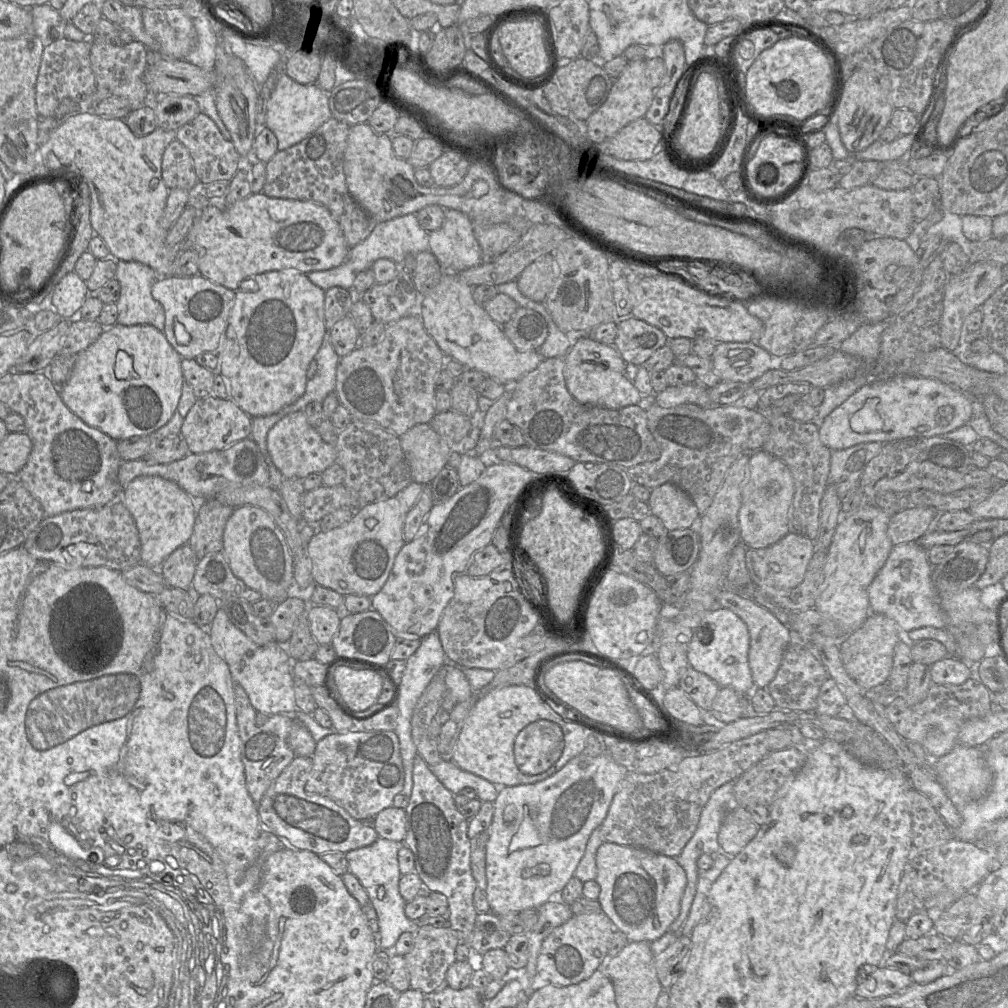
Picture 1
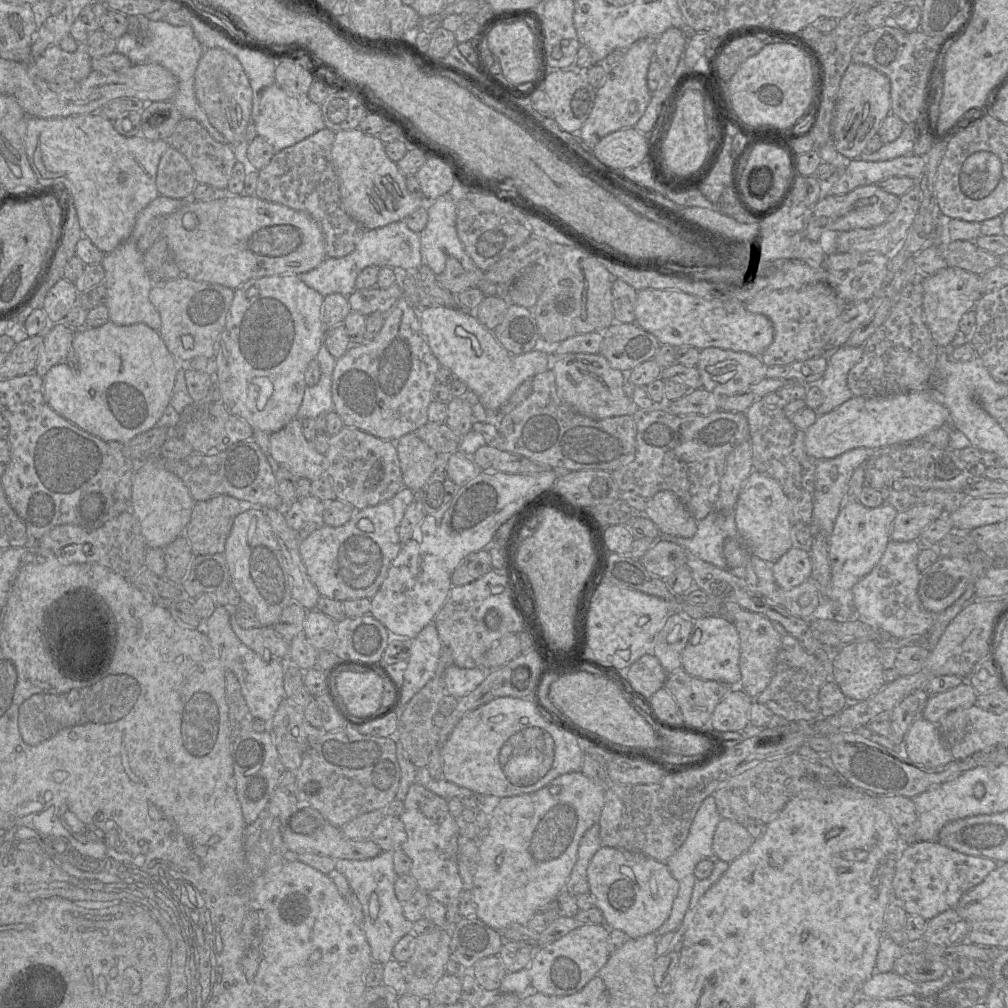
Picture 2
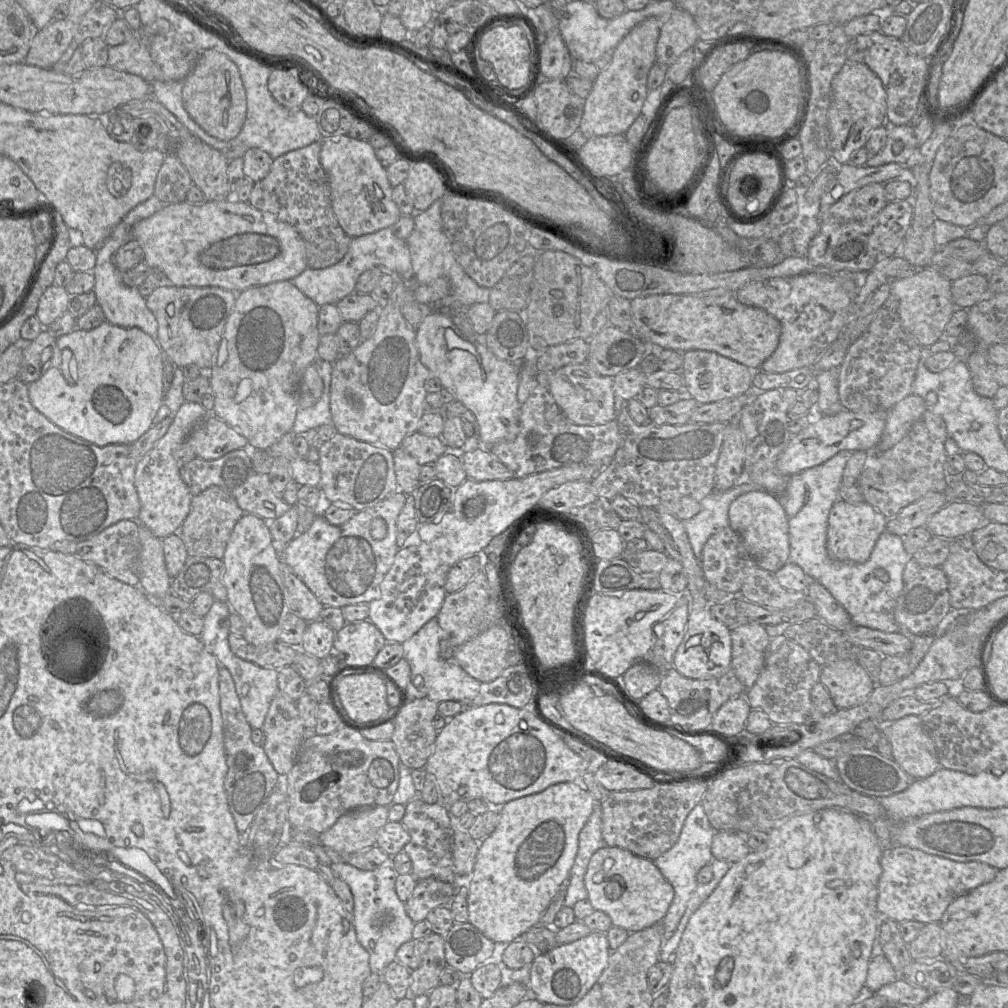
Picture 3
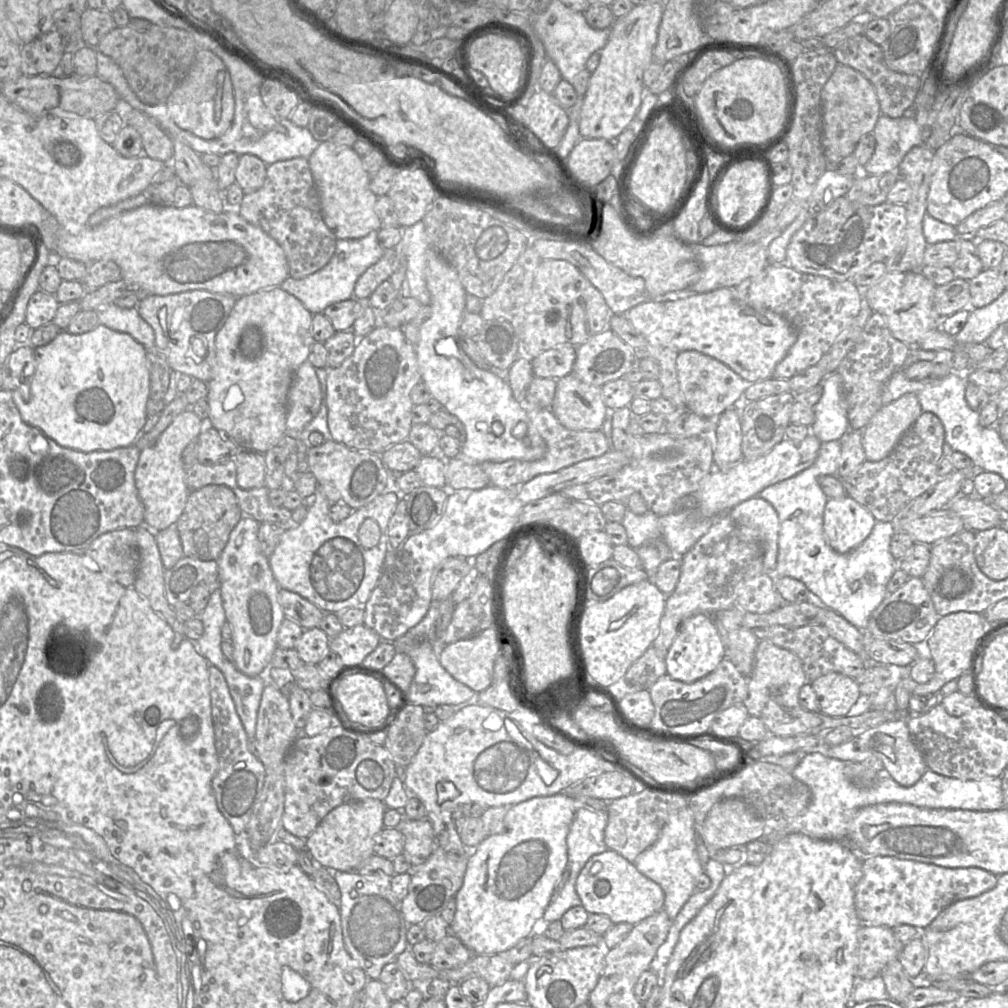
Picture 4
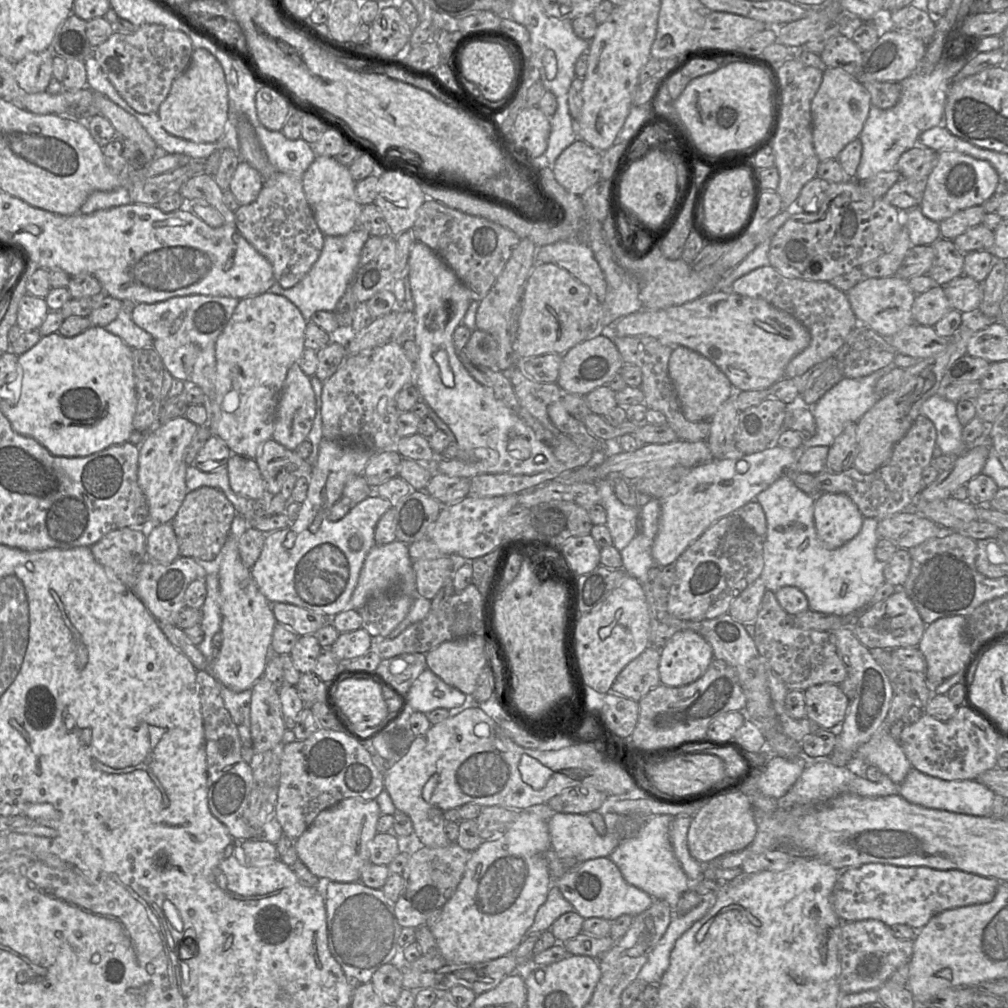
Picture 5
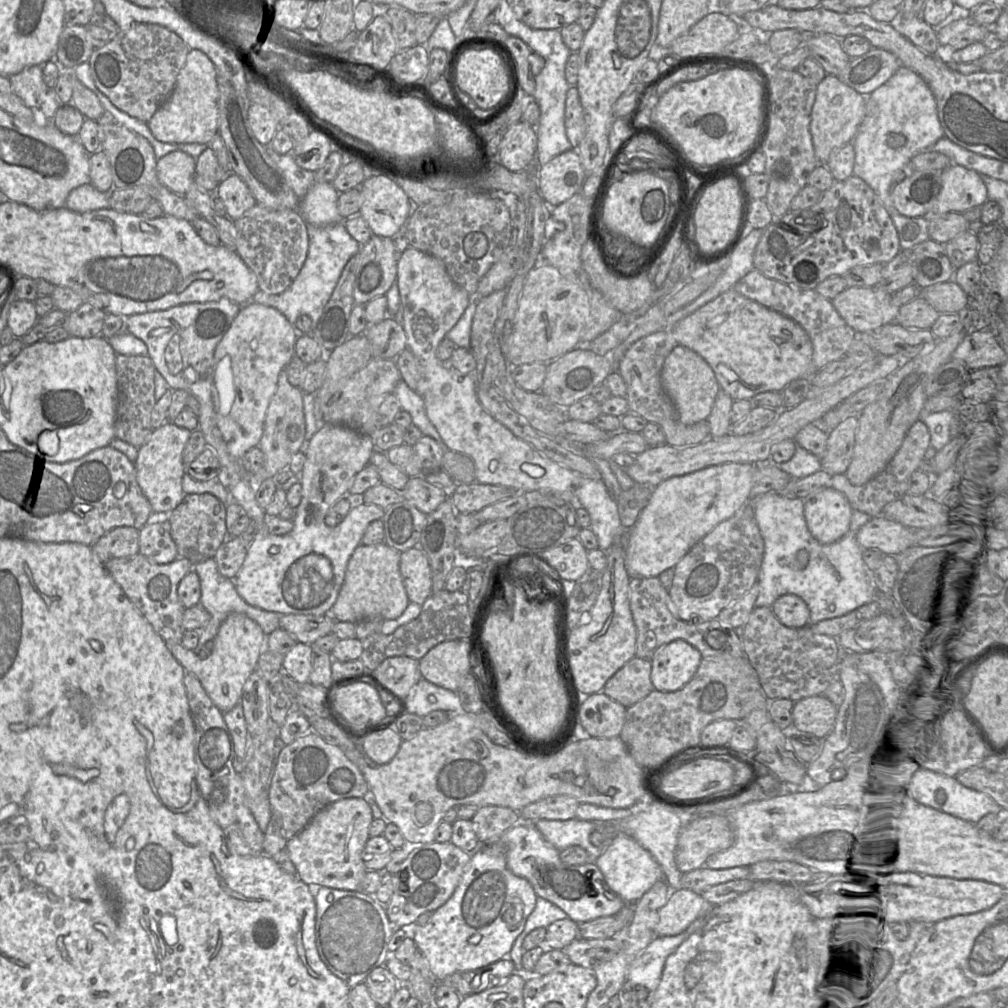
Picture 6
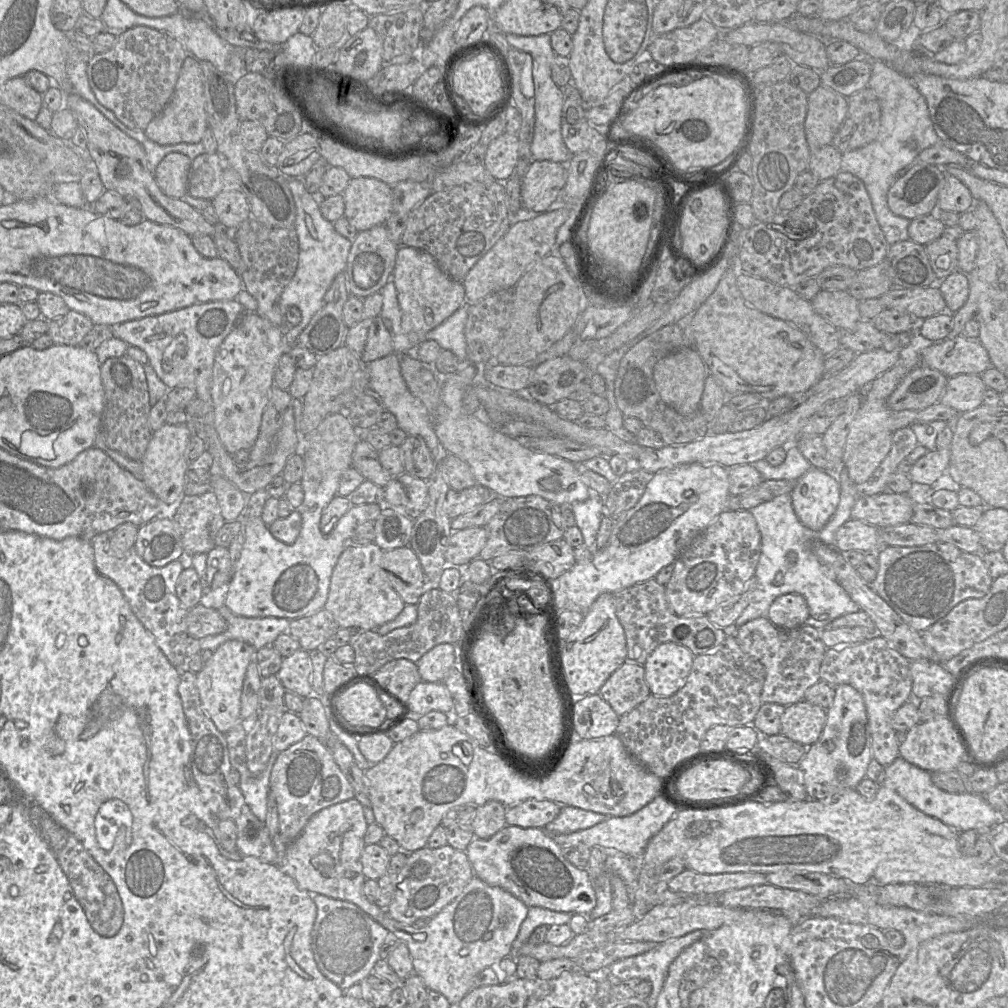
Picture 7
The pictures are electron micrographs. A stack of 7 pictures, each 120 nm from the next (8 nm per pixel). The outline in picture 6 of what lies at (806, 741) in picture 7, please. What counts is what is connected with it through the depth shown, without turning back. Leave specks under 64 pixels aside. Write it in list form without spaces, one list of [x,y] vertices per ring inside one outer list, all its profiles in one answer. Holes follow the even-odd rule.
[[[823,694],[794,702],[792,729],[825,738],[835,725],[838,707]]]

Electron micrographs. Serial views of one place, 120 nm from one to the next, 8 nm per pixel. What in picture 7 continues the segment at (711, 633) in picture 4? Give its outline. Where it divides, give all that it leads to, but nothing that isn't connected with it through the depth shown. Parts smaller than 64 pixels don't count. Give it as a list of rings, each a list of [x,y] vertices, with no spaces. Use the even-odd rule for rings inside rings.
[[[674,642],[658,645],[644,664],[650,693],[669,697],[679,691],[686,683],[694,657],[684,645]]]

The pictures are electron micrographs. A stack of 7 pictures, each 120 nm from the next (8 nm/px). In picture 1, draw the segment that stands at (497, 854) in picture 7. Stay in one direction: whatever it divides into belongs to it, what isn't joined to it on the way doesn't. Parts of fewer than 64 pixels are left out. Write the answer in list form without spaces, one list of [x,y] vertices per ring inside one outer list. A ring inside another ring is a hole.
[[[604,842],[596,853],[596,882],[600,886],[598,902],[601,910],[622,931],[629,941],[652,942],[663,936],[680,913],[681,900],[687,885],[684,869],[676,858],[654,853],[642,848]]]

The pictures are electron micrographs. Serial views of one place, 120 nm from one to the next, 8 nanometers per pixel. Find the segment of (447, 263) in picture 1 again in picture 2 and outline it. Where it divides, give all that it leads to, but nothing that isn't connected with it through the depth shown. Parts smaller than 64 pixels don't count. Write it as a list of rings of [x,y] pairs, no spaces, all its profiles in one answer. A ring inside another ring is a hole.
[[[446,193],[436,200],[427,203],[426,206],[420,208],[426,208],[428,212],[428,221],[423,229],[420,232],[420,240],[421,240],[421,258],[422,258],[422,265],[428,266],[436,275],[441,274],[445,269],[446,261],[449,258],[455,258],[462,266],[464,270],[478,270],[476,265],[473,263],[471,258],[466,253],[463,244],[461,243],[457,231],[456,231],[456,202],[452,199],[452,197]]]

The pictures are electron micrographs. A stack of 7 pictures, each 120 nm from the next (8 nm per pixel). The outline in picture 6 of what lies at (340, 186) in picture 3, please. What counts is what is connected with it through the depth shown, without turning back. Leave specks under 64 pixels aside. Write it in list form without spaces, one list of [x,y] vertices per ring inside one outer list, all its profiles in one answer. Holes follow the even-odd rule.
[[[315,182],[307,194],[300,200],[298,211],[307,224],[323,227],[343,223],[338,211],[339,192],[332,183]]]

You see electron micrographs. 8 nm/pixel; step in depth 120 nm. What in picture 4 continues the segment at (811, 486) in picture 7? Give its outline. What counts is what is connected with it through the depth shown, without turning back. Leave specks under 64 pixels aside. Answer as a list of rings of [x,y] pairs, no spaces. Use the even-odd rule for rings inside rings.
[[[847,495],[829,498],[824,508],[823,529],[827,542],[840,554],[857,548],[876,522],[870,511]]]

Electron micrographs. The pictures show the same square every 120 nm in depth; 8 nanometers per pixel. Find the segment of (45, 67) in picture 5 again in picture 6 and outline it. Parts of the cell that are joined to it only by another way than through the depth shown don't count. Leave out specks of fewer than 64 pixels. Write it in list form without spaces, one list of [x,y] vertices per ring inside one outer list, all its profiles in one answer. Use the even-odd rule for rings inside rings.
[[[32,65],[9,77],[12,90],[30,108],[40,108],[49,87],[43,80],[42,65]]]

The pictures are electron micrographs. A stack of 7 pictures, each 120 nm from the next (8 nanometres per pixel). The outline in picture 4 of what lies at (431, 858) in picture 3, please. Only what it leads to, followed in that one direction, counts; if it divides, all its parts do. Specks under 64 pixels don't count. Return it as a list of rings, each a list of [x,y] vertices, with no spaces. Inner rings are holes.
[[[404,818],[397,827],[405,837],[403,854],[411,866],[424,863],[438,848],[431,822],[427,818],[411,820]]]

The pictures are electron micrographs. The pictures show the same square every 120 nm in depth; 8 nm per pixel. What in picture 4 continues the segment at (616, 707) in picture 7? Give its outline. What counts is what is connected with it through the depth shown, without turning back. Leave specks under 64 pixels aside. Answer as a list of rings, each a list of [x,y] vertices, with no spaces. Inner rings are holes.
[[[650,646],[628,668],[624,680],[633,688],[649,689],[659,677],[667,674],[665,653]]]

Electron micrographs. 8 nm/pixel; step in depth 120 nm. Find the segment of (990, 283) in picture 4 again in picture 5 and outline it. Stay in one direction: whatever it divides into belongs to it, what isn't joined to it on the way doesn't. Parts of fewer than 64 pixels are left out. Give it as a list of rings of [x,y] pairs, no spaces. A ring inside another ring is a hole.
[[[962,274],[943,285],[952,309],[961,313],[978,309],[983,298],[983,283]]]

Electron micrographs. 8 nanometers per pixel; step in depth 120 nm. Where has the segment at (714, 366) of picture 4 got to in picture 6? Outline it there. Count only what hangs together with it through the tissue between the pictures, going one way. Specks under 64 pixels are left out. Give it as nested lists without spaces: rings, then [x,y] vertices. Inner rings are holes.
[[[676,345],[663,363],[660,379],[682,423],[691,425],[707,420],[720,386],[714,371],[699,354],[685,346]]]

